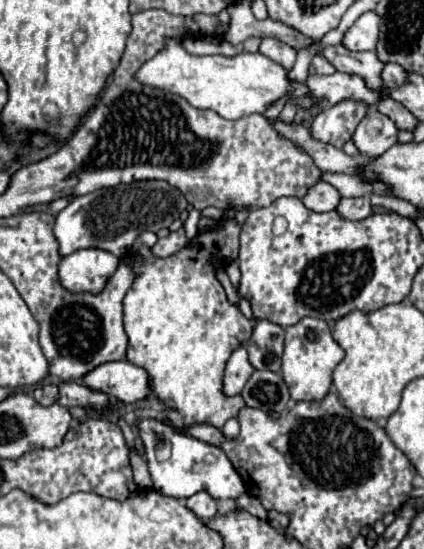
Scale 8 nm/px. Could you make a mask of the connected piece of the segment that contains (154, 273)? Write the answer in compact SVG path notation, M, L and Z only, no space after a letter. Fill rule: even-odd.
M250 209L238 211L234 219L224 221L212 231L200 233L190 247L184 247L180 253L172 255L170 259L154 259L144 245L140 243L134 245L134 249L142 255L142 261L134 263L134 271L138 277L134 279L132 287L124 297L124 331L128 337L126 359L148 373L150 389L154 397L166 407L176 409L184 419L184 427L204 423L204 425L222 429L222 425L228 419L236 417L238 411L246 405L240 395L236 397L224 395L222 377L224 377L224 365L230 353L236 347L240 347L244 341L248 341L248 335L252 333L252 327L254 327L254 319L246 319L238 311L238 307L226 301L226 293L214 277L214 267L210 259L212 257L226 259L226 261L238 259L238 235L248 213Z

